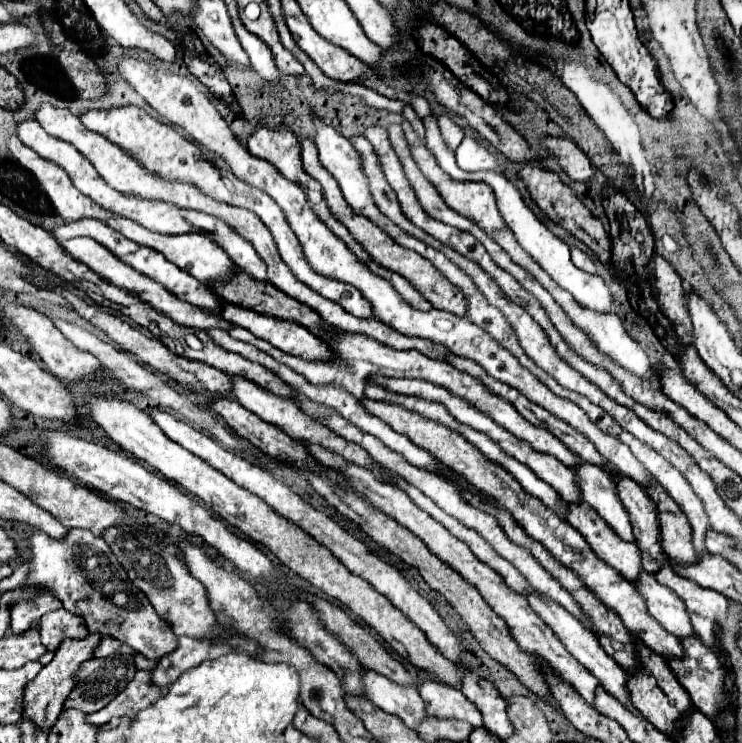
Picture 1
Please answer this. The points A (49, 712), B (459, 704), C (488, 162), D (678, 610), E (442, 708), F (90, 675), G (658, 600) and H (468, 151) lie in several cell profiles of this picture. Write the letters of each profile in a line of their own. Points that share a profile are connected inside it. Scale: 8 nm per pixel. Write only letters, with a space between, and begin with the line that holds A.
A
B E
C H
D G
F

